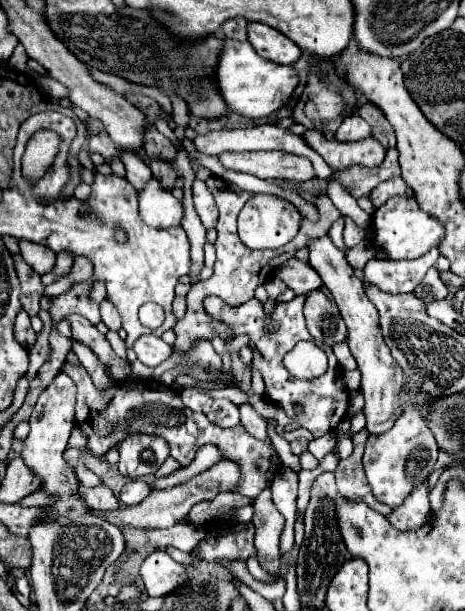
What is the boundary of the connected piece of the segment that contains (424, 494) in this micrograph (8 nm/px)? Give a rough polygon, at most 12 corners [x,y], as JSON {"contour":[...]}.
{"contour":[[428,477],[422,479],[388,521],[416,529],[430,517]]}

